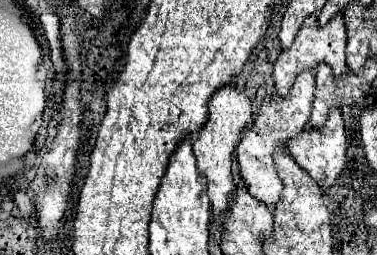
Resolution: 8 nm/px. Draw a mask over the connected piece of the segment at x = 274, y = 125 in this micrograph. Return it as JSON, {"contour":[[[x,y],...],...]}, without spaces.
{"contour":[[[304,71],[294,81],[290,95],[286,99],[274,99],[270,105],[260,107],[254,125],[250,127],[250,131],[244,133],[242,141],[236,147],[240,175],[242,181],[246,183],[248,193],[270,209],[274,209],[282,197],[282,181],[278,179],[274,167],[274,151],[278,151],[278,147],[286,149],[286,143],[298,137],[306,129],[312,111],[312,99],[314,99],[314,71]]]}

